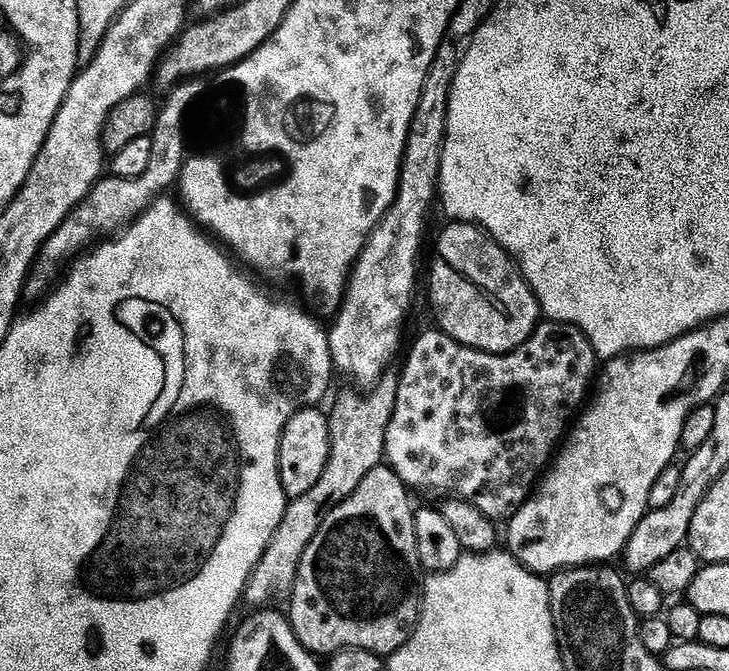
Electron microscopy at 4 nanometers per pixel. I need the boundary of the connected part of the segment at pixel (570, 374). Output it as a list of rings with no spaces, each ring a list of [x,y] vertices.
[[[556,326],[553,329],[553,332],[537,330],[528,340],[524,341],[523,348],[496,355],[491,352],[477,352],[475,348],[465,348],[458,341],[446,335],[443,330],[428,332],[425,336],[417,338],[416,345],[412,348],[412,357],[404,366],[404,374],[400,374],[398,378],[396,406],[386,432],[386,446],[384,447],[387,467],[391,468],[394,474],[398,474],[400,481],[409,490],[416,491],[417,488],[420,492],[437,492],[438,495],[444,496],[440,498],[455,498],[457,501],[476,505],[489,518],[511,517],[530,499],[538,481],[545,475],[549,465],[553,463],[554,457],[557,455],[562,441],[573,427],[578,413],[585,407],[586,401],[589,399],[588,387],[592,384],[592,375],[596,372],[596,364],[598,365],[598,357],[596,351],[592,349],[592,343],[581,332],[567,326]]]

